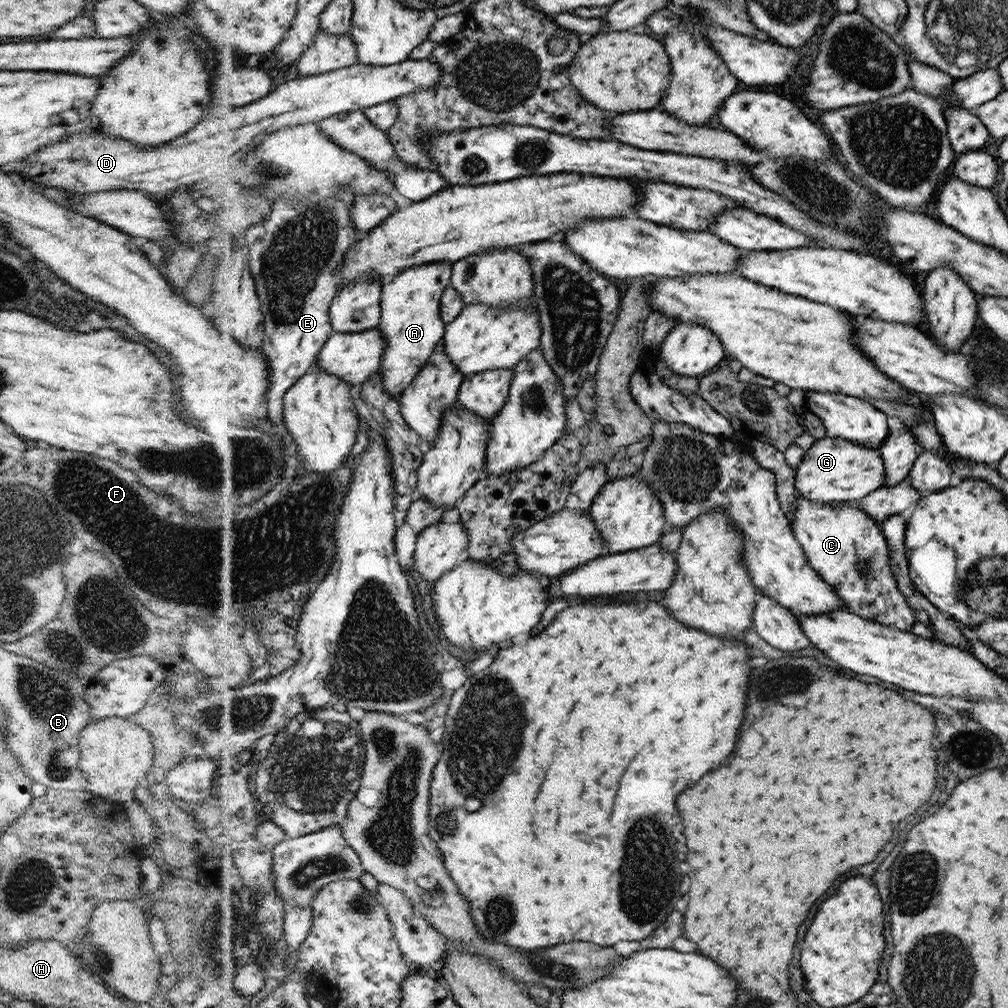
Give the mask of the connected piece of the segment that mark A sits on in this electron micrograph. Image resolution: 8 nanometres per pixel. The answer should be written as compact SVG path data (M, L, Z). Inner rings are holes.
M440 262L404 270L386 283L379 328L388 345L379 375L383 378L385 390L394 399L401 399L435 356L438 345L445 340L447 324L443 319L441 304L446 289L452 286L453 276L454 264Z

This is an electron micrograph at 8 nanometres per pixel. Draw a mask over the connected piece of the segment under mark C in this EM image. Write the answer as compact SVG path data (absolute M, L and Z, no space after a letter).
M796 495L790 526L808 556L810 566L834 588L851 613L884 626L909 632L917 623L913 608L897 586L890 546L880 525L852 502L812 502Z

